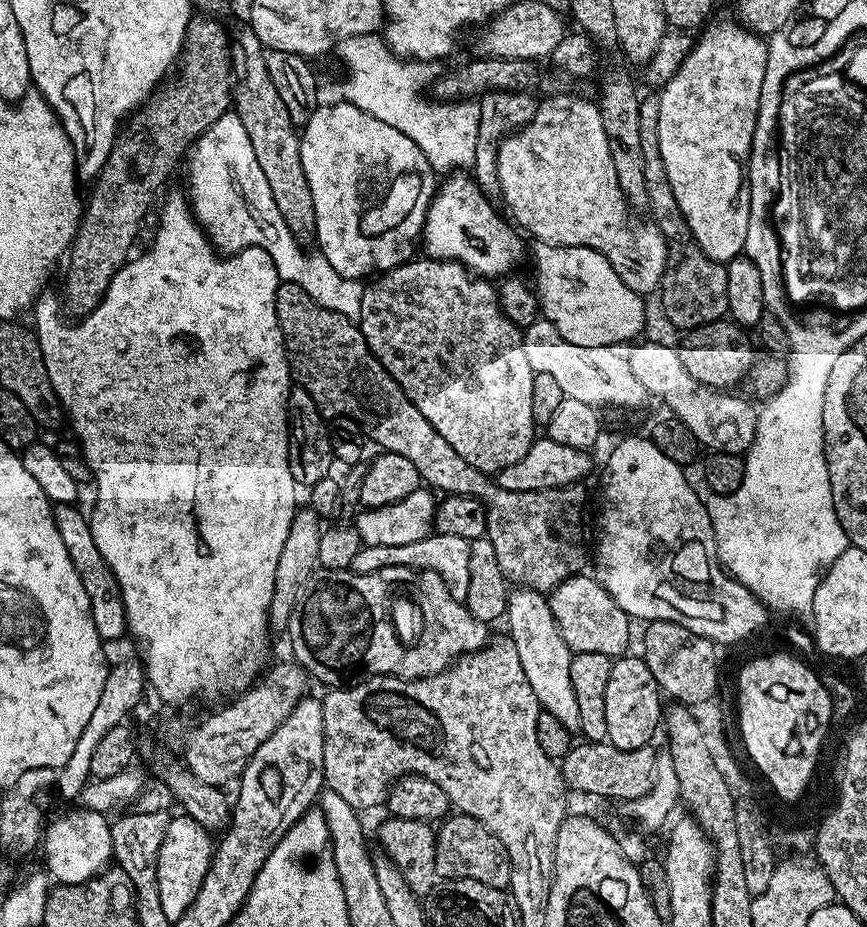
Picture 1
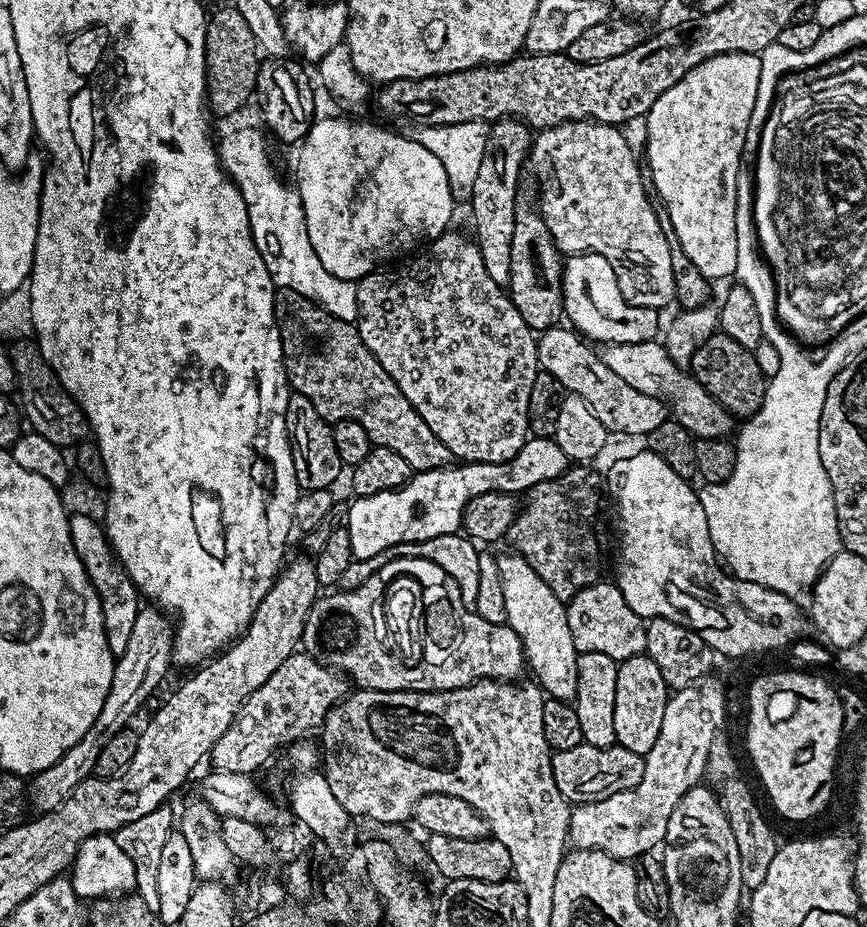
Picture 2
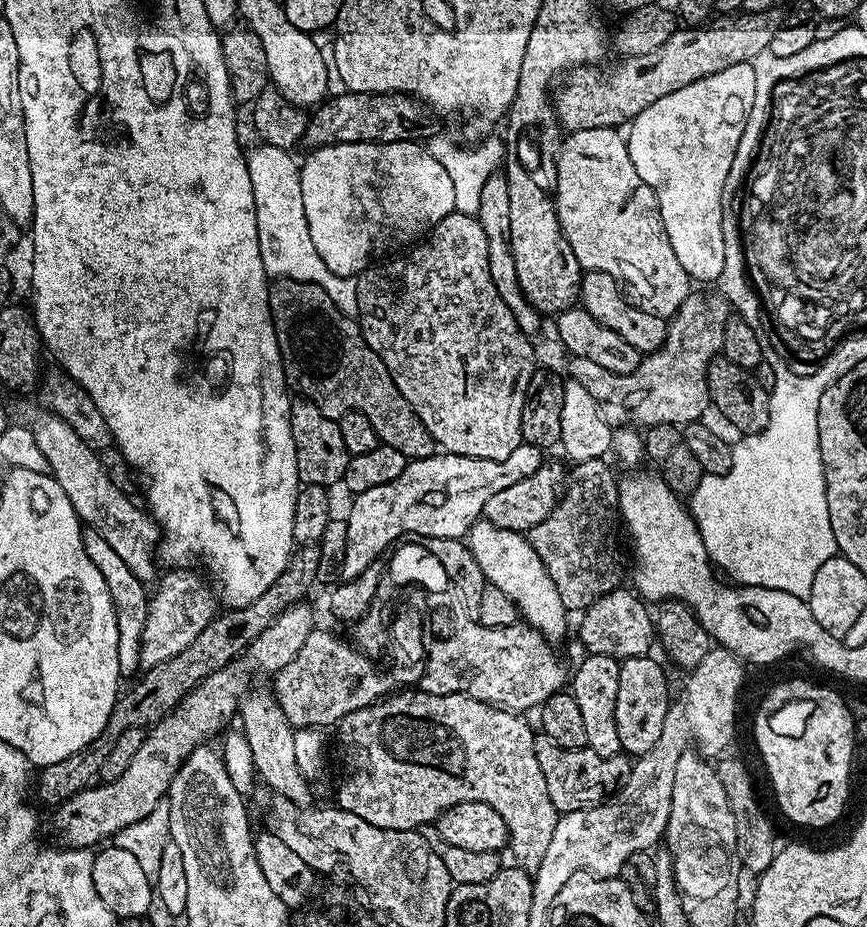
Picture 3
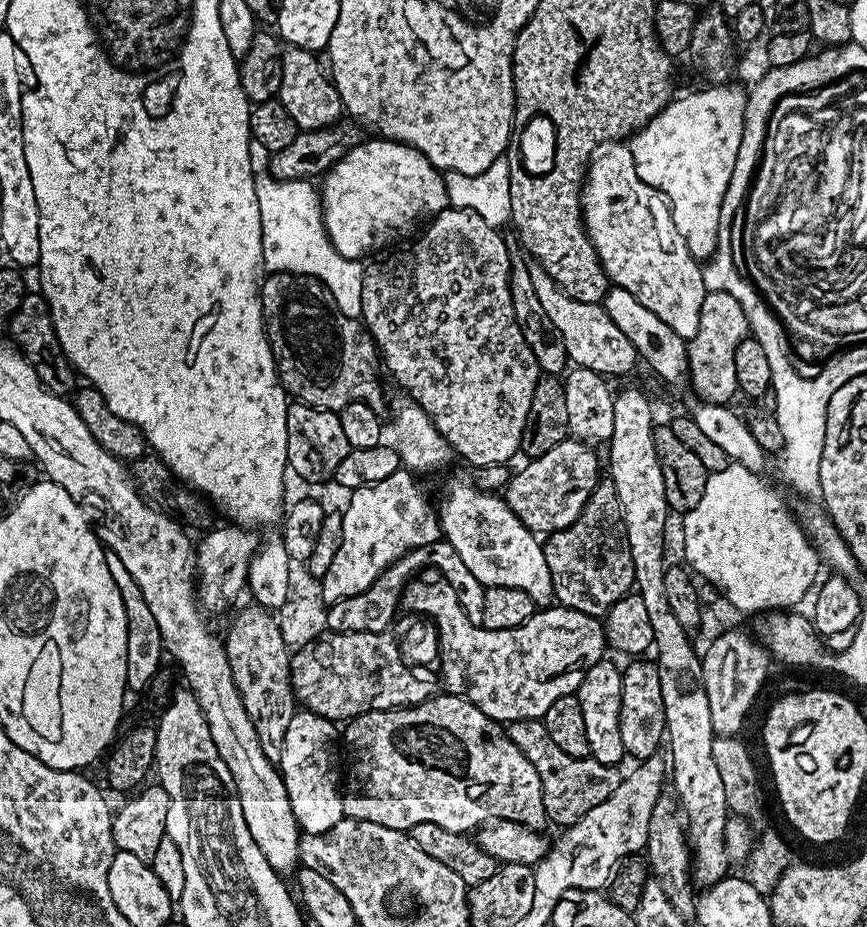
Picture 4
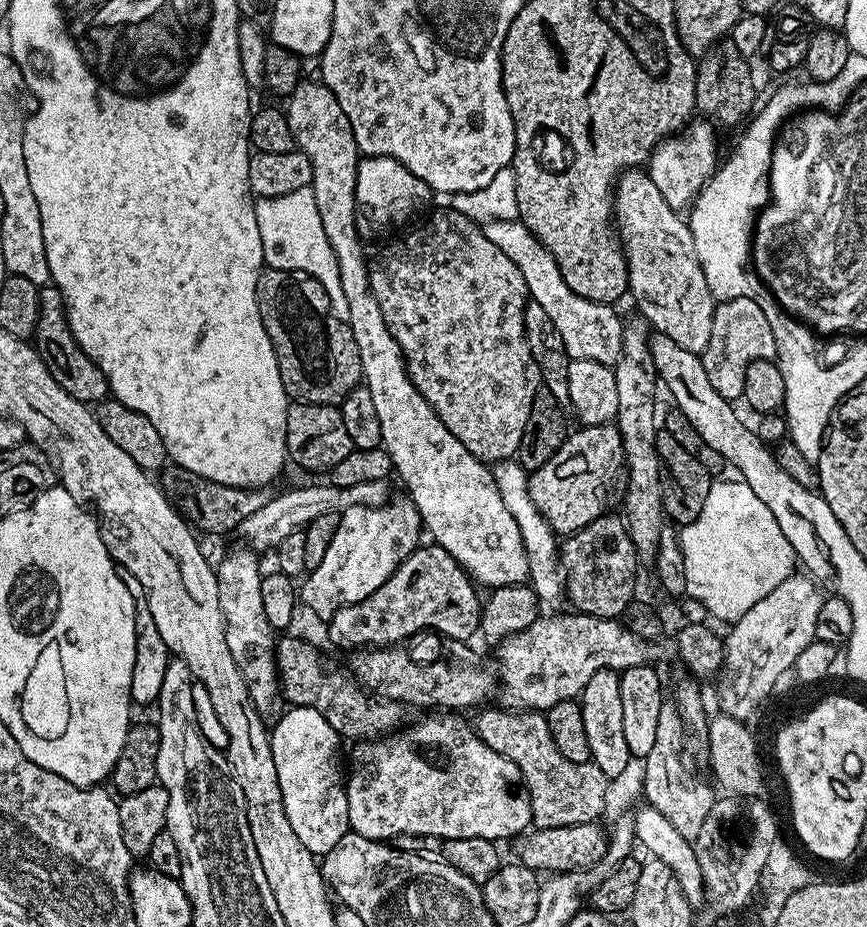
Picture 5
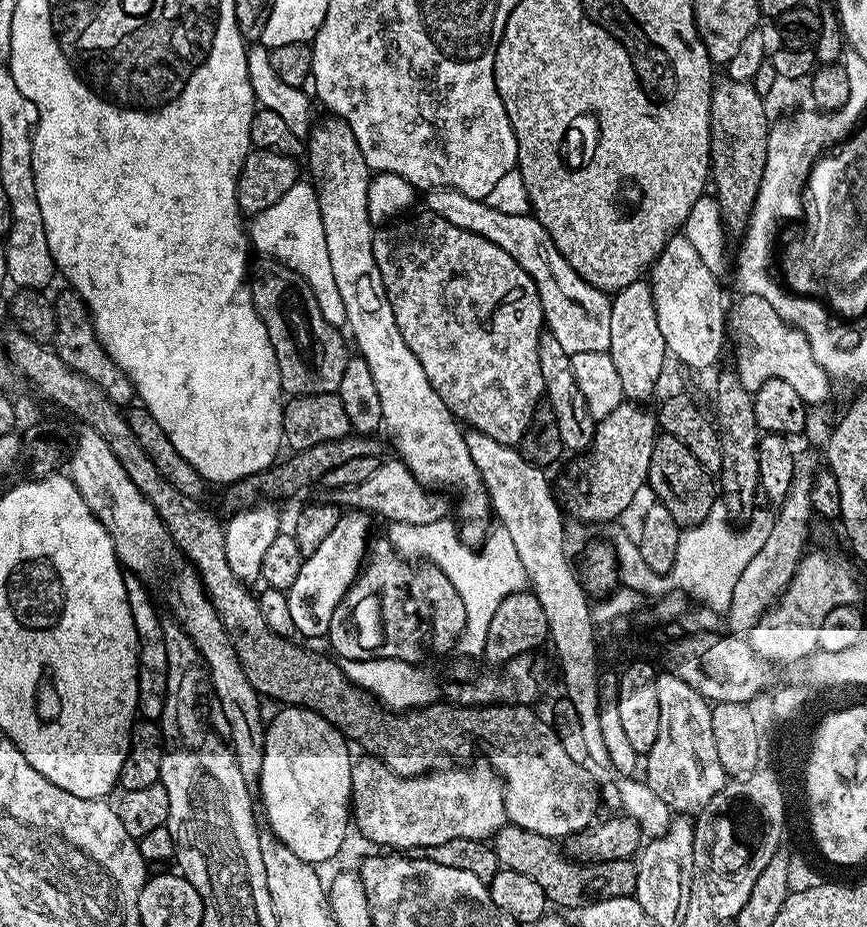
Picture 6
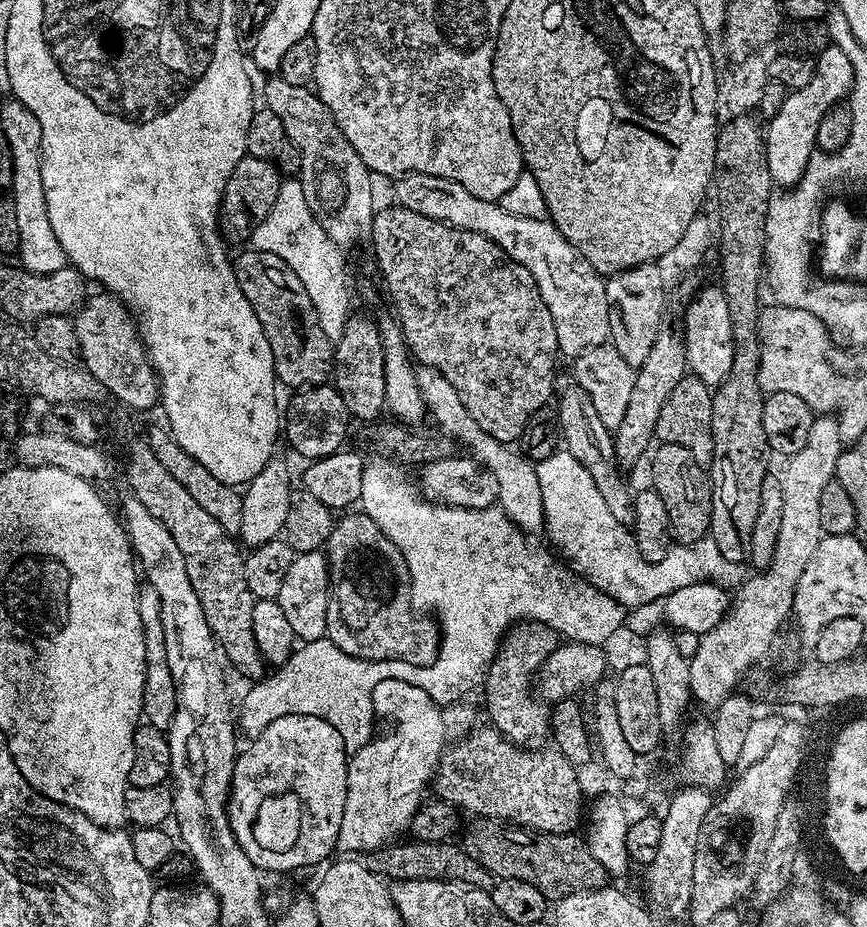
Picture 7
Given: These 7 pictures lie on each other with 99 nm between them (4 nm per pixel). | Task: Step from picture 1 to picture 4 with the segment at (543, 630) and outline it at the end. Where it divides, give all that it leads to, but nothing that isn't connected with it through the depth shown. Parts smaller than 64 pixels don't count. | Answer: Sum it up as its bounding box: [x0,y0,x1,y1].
[438,480,554,606]

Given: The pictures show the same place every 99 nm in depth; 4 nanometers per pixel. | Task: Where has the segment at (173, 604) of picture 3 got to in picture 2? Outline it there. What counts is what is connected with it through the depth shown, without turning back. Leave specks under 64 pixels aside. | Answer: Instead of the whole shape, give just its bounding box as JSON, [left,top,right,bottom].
[27,607,173,813]

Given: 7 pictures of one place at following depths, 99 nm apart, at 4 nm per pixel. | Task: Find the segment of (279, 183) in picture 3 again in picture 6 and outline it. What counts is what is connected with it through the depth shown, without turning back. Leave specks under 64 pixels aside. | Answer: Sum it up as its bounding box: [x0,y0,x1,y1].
[250,182,346,326]

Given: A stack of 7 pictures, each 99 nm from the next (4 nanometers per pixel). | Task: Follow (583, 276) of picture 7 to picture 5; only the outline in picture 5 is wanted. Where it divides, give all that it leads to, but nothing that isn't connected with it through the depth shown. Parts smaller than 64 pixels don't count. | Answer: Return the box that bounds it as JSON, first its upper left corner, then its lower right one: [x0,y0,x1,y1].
[483,218,624,366]

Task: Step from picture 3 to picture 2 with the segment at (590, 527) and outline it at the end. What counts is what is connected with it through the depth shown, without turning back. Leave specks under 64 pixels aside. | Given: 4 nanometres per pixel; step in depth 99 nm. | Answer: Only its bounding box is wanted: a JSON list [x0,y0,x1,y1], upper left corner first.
[508,466,602,601]

